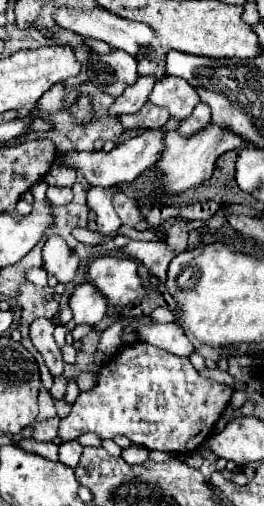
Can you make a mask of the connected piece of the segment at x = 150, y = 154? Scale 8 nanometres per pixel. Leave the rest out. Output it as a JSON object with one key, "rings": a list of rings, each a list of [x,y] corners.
{"rings":[[[148,129],[124,143],[116,145],[110,153],[104,153],[104,151],[72,153],[68,157],[59,157],[57,165],[80,169],[92,187],[116,187],[116,185],[132,183],[138,175],[142,175],[146,169],[154,167],[154,163],[158,161],[158,157],[164,151],[164,135],[166,135],[166,131],[162,131],[162,129]]]}

